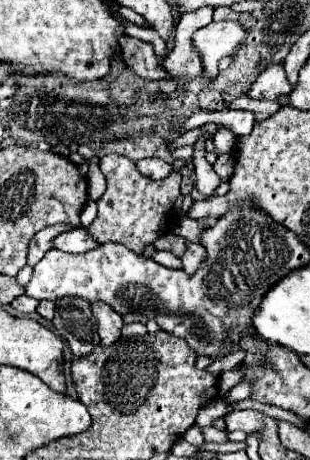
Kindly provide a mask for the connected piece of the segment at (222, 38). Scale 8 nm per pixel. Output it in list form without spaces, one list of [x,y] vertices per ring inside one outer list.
[[[210,22],[194,34],[194,48],[198,50],[204,74],[208,80],[216,80],[218,62],[224,56],[234,56],[246,42],[246,28],[242,22]]]

